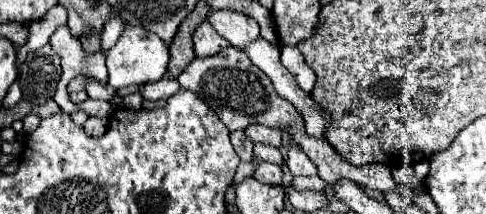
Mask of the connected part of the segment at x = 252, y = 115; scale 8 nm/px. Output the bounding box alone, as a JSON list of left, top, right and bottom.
[178,47,415,197]

